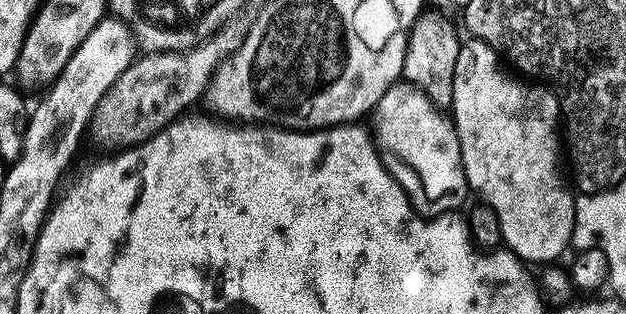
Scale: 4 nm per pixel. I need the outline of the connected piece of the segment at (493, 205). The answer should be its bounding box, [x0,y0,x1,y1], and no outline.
[451,37,575,265]

